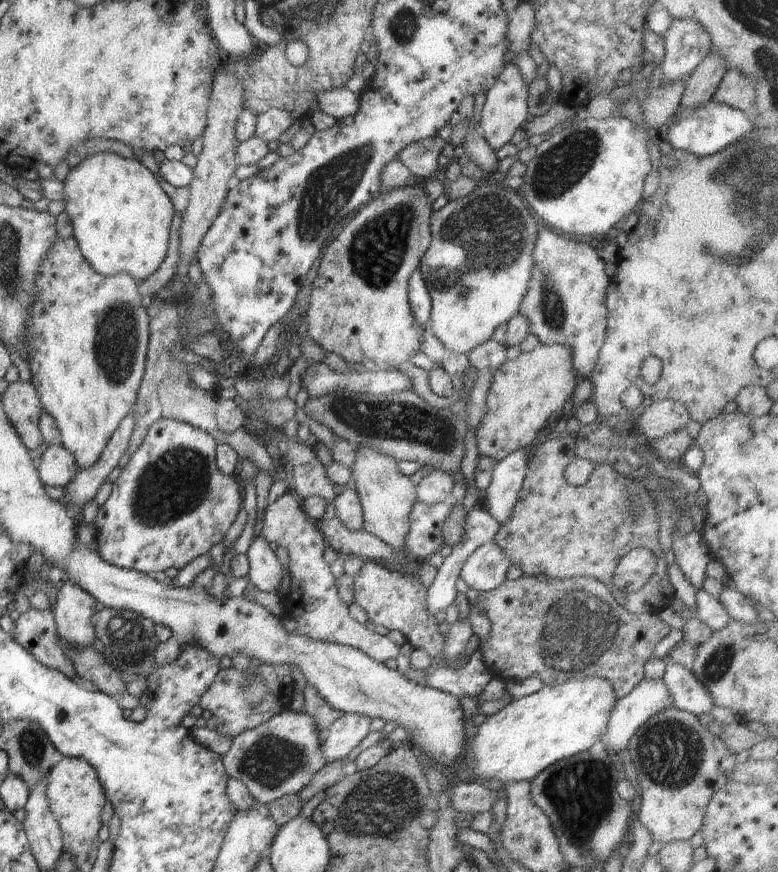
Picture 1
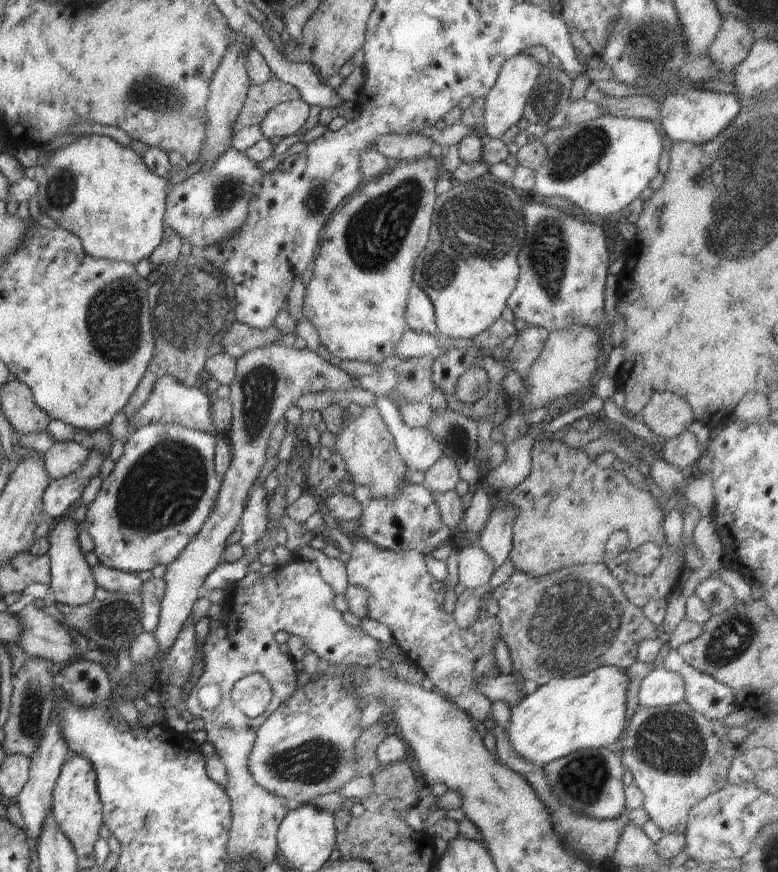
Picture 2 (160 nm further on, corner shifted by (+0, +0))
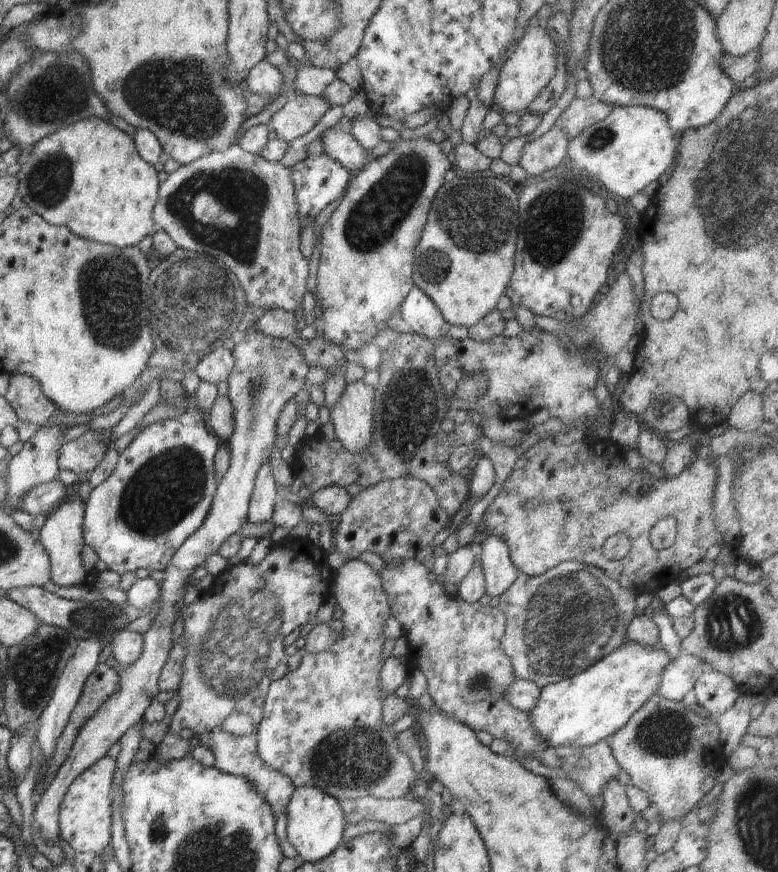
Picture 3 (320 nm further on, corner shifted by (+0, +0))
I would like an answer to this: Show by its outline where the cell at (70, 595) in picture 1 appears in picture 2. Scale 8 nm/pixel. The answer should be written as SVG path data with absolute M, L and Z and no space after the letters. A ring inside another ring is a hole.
M68 516L56 523L56 526L48 534L48 553L50 558L51 582L50 588L54 590L52 598L58 604L64 606L84 606L95 599L97 586L92 576L89 564L85 560L82 545L79 543L79 534L83 525L77 523Z

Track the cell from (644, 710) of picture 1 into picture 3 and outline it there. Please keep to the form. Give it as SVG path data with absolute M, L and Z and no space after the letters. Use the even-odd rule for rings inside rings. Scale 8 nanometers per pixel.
M682 652L663 670L657 694L671 701L682 701L685 694L694 688L698 677L708 668L702 659Z

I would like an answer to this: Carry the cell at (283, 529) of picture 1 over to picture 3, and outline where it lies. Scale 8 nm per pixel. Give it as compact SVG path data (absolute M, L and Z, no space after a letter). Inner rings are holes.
M308 538L273 543L271 551L259 564L253 566L245 560L237 566L229 565L216 576L212 587L201 593L195 602L184 606L182 612L186 656L178 689L179 705L171 718L169 730L178 734L182 728L190 728L198 736L199 744L213 752L215 767L249 780L265 796L274 816L287 808L295 786L283 772L270 768L257 755L259 723L263 720L263 704L270 682L286 676L290 671L288 656L284 653L284 637L298 626L311 622L315 627L307 635L306 648L308 653L317 653L325 651L339 635L324 620L335 573L328 566L326 557L319 545ZM236 712L250 715L252 733L238 736L221 730L224 719Z

